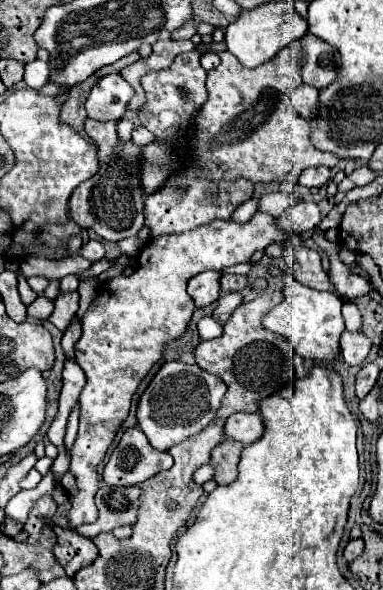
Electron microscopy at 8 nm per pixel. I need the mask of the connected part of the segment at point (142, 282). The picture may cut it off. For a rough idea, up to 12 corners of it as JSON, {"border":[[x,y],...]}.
{"border":[[275,217],[151,239],[83,315],[69,527],[139,383],[195,307],[187,281],[285,241]]}

